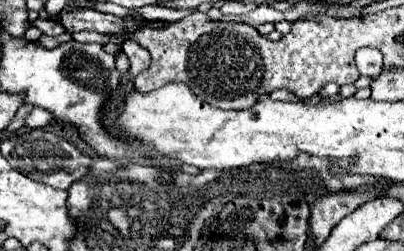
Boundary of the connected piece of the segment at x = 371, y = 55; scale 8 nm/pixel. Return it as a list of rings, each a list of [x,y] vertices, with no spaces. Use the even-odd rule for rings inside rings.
[[[359,48],[355,54],[355,64],[357,64],[359,74],[369,76],[369,78],[377,78],[381,74],[383,56],[377,48]]]

